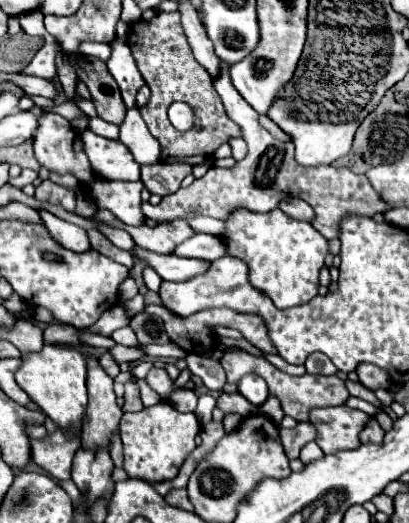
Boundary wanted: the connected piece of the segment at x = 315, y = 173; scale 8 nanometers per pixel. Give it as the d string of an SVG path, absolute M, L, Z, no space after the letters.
M223 63L223 77L215 81L215 91L219 93L227 117L239 125L241 139L247 143L247 155L245 159L237 161L233 167L217 168L211 167L201 179L195 179L189 187L179 189L163 201L153 207L151 203L141 203L141 211L147 219L157 221L173 221L183 217L195 217L205 215L213 219L227 219L233 207L247 207L257 213L267 213L277 207L277 203L285 195L295 195L303 201L307 201L315 217L311 225L325 237L335 239L339 235L339 221L345 213L365 213L367 217L373 217L375 213L385 213L391 209L383 197L373 189L369 179L365 175L357 175L349 171L347 167L333 167L333 165L319 165L319 167L303 167L293 157L293 143L281 143L275 137L271 137L259 123L257 113L235 93L235 87L231 85L231 79L227 77L227 67Z

